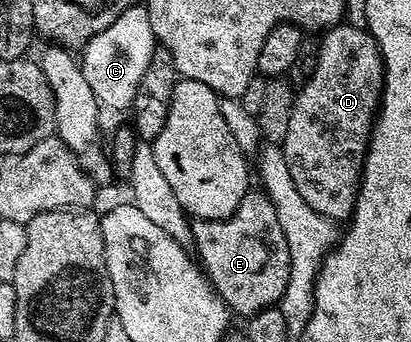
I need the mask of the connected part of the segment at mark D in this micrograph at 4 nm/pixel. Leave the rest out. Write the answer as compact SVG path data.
M342 23L324 30L322 37L325 38L320 38L317 46L315 71L311 79L296 90L286 139L280 144L291 171L291 180L303 195L304 202L334 223L348 222L353 216L357 192L361 189L361 173L365 170L365 150L369 148L369 137L381 104L381 84L385 82L385 67L381 63L377 40L370 35L368 28L358 25Z

